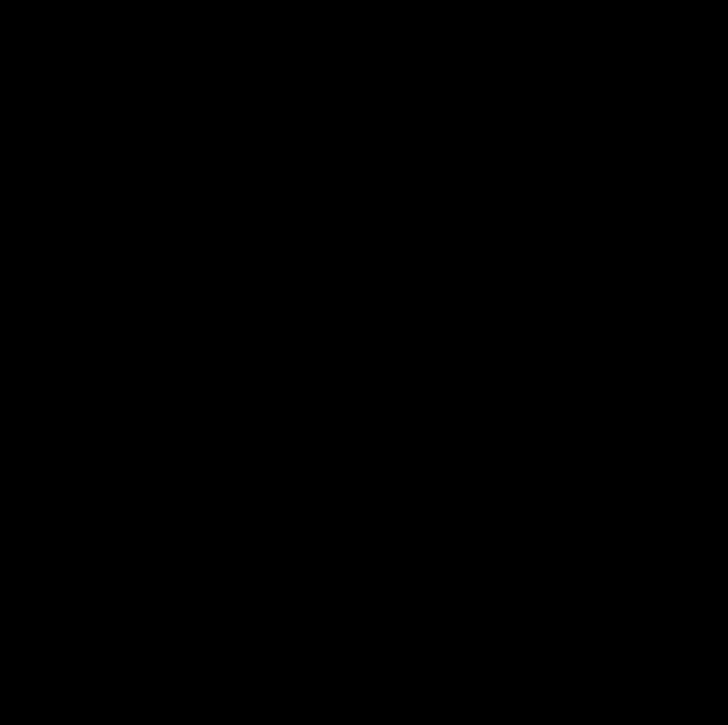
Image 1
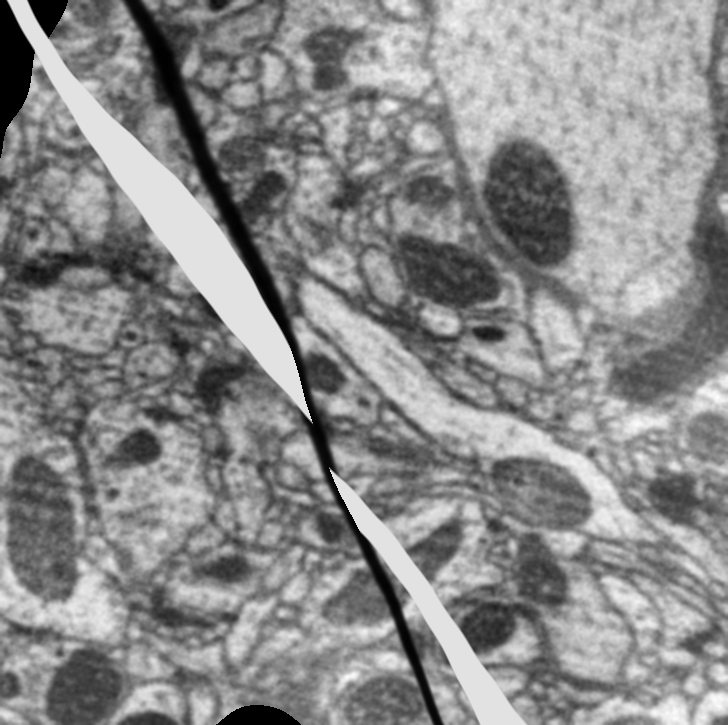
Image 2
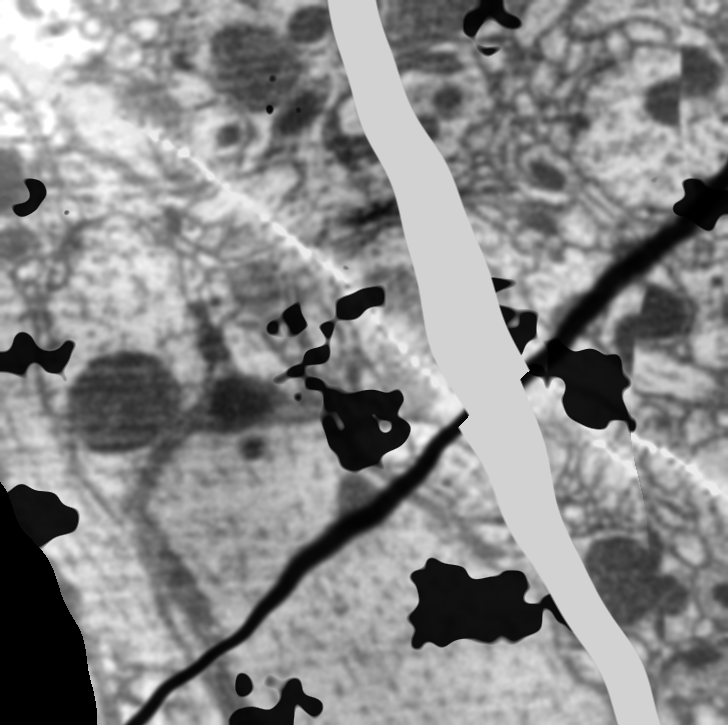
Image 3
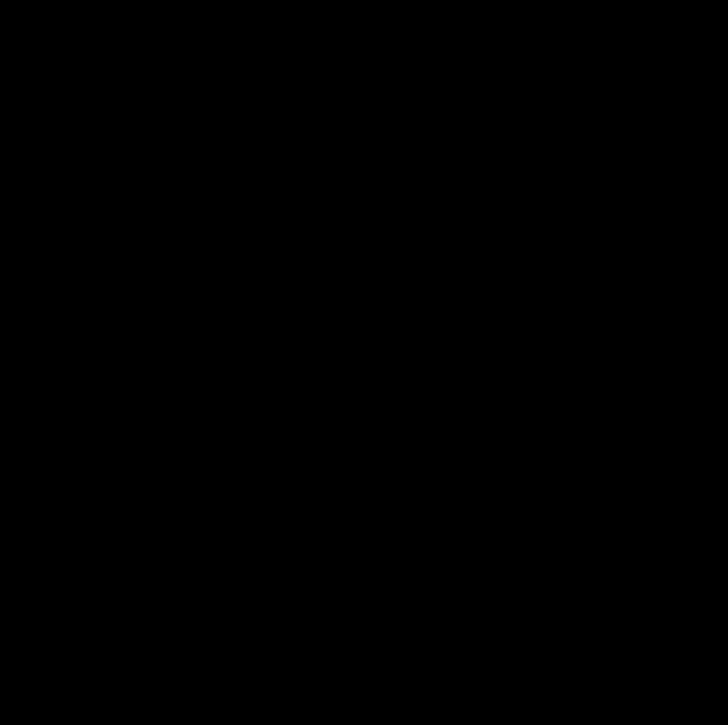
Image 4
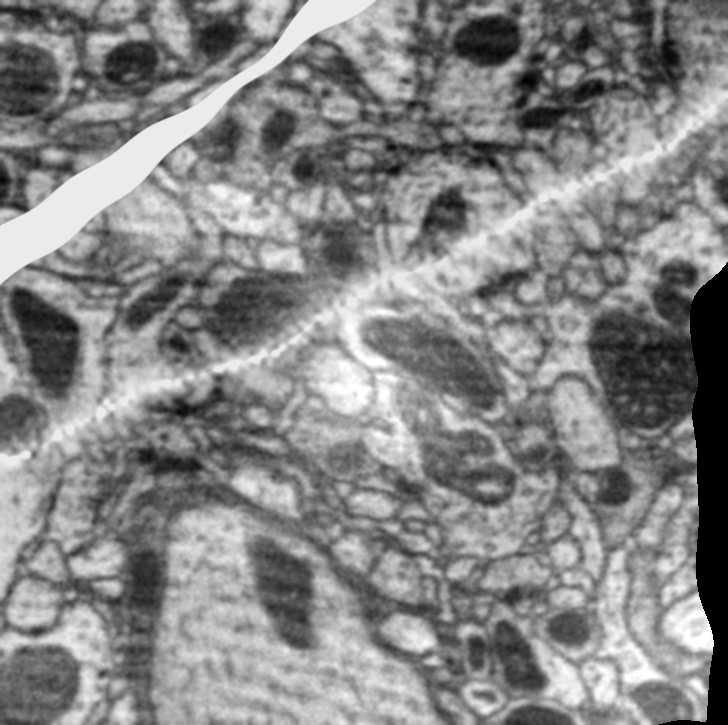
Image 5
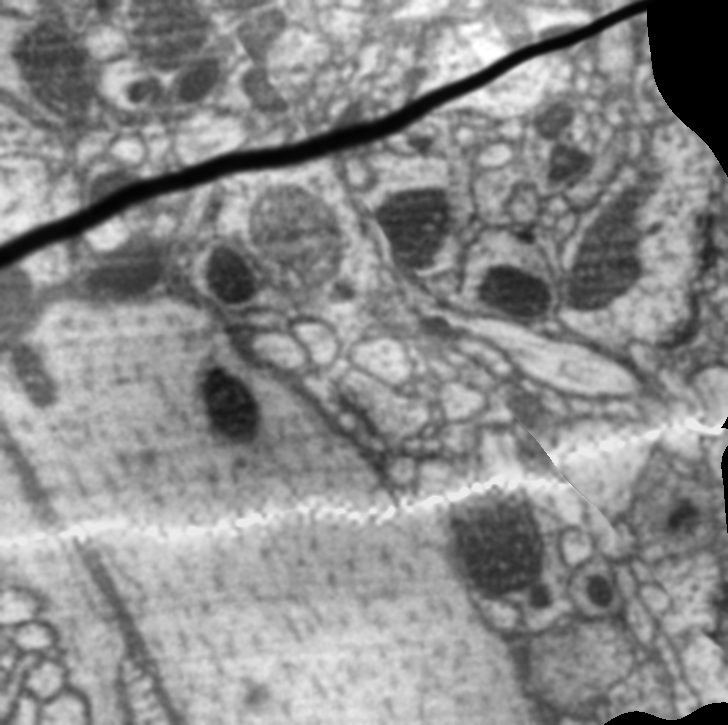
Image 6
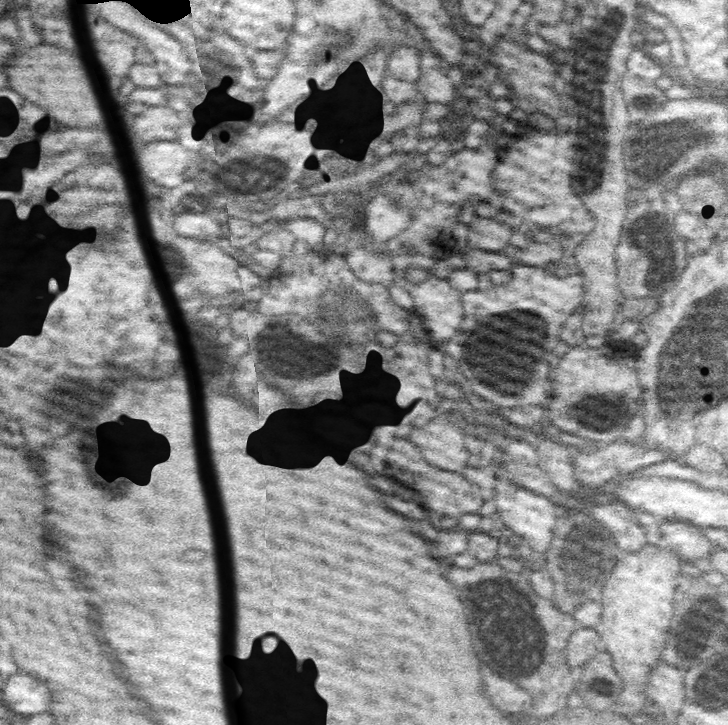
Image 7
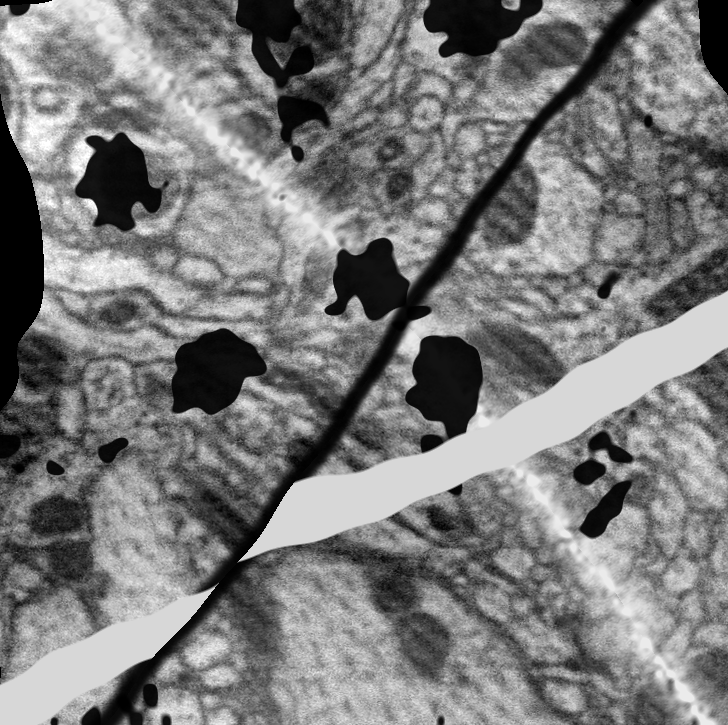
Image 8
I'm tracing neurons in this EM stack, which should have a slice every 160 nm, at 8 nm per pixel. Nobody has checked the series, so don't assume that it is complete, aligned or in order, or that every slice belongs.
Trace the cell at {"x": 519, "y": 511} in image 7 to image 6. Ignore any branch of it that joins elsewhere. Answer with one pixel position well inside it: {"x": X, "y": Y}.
{"x": 500, "y": 452}

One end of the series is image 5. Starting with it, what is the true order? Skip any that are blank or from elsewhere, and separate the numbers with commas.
5, 8, 2, 3, 6, 7

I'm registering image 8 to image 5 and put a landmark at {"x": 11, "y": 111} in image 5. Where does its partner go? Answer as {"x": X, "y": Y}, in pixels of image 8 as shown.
{"x": 141, "y": 219}

